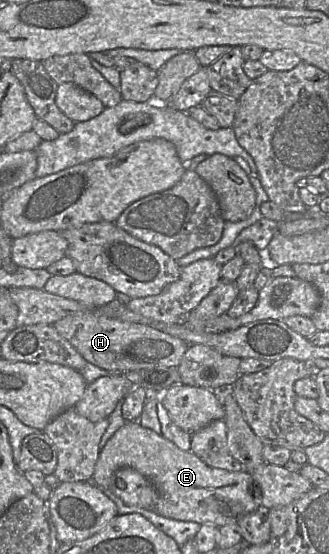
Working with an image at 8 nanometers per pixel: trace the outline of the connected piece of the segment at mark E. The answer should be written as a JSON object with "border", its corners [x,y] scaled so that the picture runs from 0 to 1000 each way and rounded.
{"border":[[[416,760],[380,762],[322,798],[301,818],[283,868],[307,883],[337,886],[343,857],[377,843],[404,845],[462,874],[480,892],[474,919],[462,924],[505,935],[672,951],[723,944],[742,930],[790,917],[787,879],[757,852],[641,843],[578,812],[544,810]]]}

